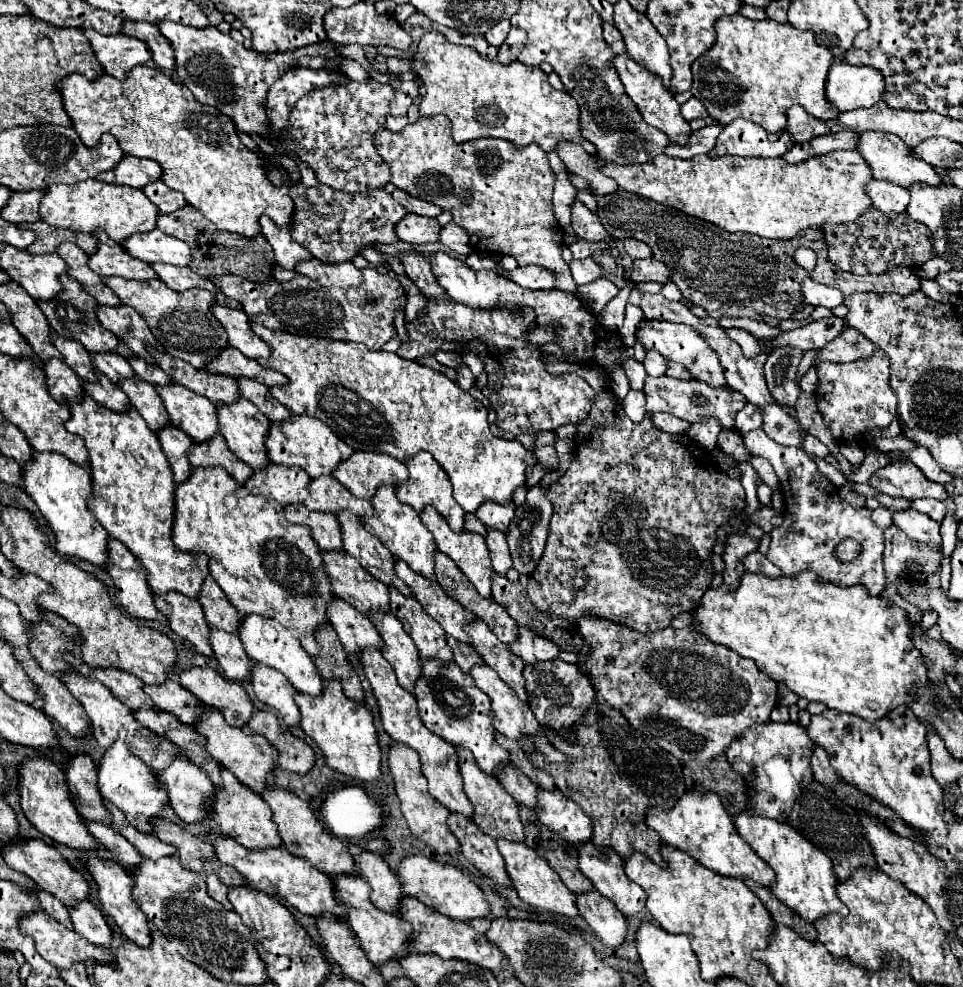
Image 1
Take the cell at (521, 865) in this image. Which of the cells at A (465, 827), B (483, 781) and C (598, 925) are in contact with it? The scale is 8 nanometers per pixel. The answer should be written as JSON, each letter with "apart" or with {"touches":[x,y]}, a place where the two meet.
{"A":{"touches":[504,863]},"B":{"touches":[509,840]},"C":{"touches":[577,905]}}

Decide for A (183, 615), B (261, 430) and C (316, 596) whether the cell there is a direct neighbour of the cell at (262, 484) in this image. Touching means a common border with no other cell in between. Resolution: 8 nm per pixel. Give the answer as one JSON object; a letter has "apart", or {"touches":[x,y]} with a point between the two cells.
{"A":"apart","B":{"touches":[263,468]},"C":{"touches":[263,496]}}

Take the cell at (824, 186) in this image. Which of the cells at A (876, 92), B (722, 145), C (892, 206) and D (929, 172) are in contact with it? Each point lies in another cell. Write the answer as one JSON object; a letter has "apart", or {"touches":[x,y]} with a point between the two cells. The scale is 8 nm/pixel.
{"A":"apart","B":{"touches":[737,156]},"C":{"touches":[869,195]},"D":{"touches":[867,162]}}

